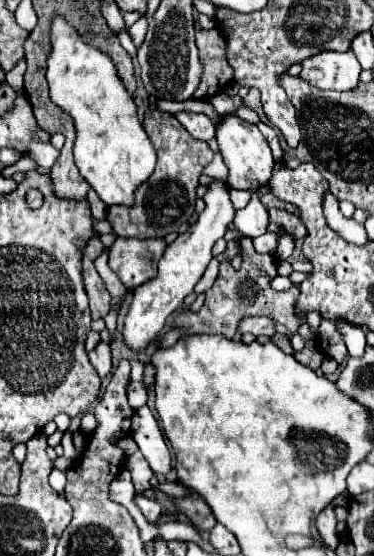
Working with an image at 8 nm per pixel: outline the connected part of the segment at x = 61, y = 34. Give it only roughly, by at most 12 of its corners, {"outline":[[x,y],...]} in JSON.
{"outline":[[52,22],[50,100],[106,206],[134,204],[156,150],[112,60]]}

